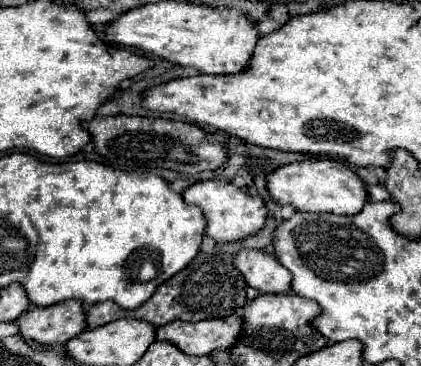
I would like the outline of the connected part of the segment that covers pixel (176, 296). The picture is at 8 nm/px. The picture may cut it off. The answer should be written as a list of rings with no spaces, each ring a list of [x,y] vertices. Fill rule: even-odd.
[[[218,243],[214,245],[214,255],[200,251],[196,259],[180,273],[176,273],[172,279],[162,283],[154,295],[140,305],[138,309],[120,309],[114,301],[104,301],[100,305],[92,305],[88,309],[88,327],[100,327],[110,321],[130,317],[130,319],[142,319],[156,327],[162,327],[166,323],[172,323],[176,319],[180,321],[202,321],[202,319],[218,319],[228,315],[240,315],[246,307],[246,281],[242,273],[232,267],[234,255],[218,251]]]

